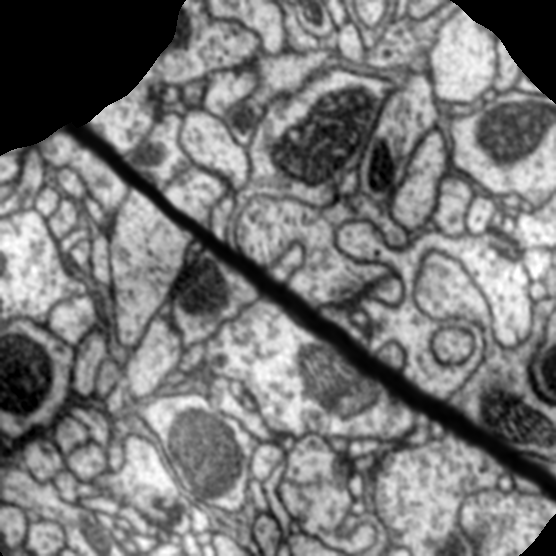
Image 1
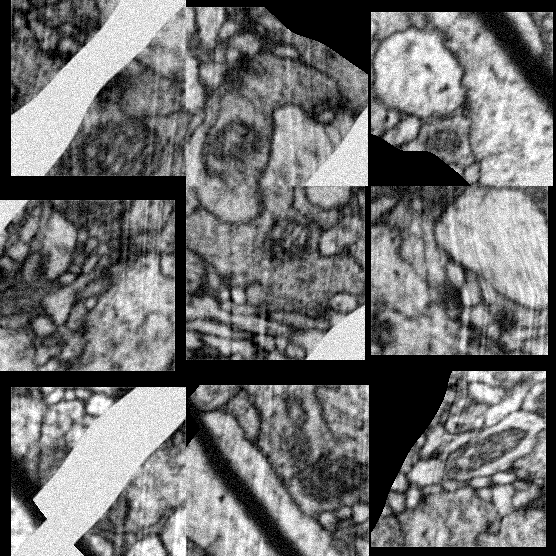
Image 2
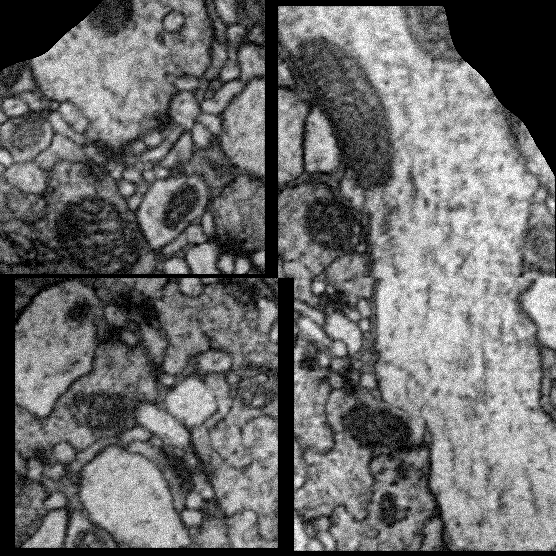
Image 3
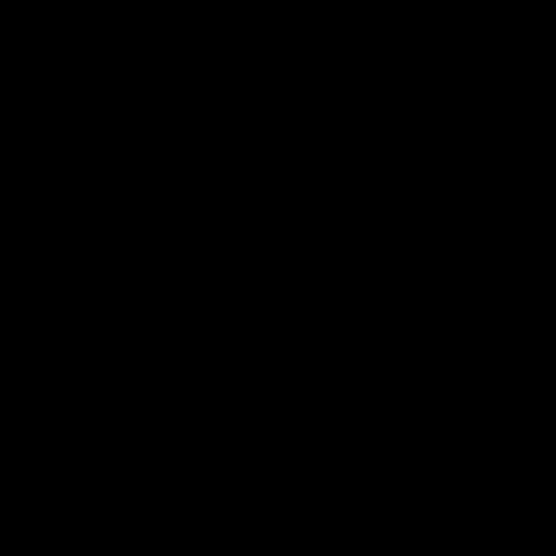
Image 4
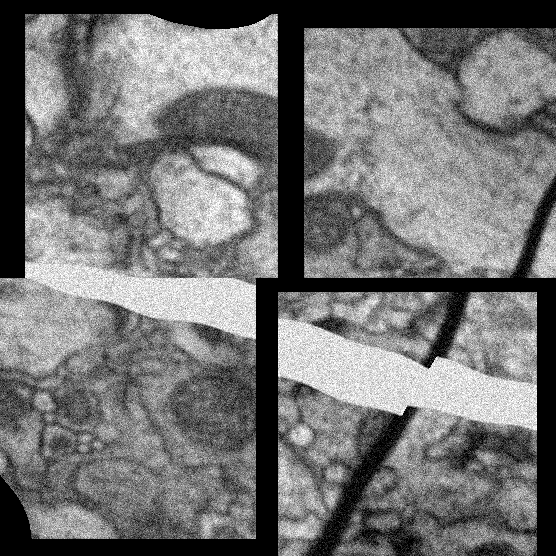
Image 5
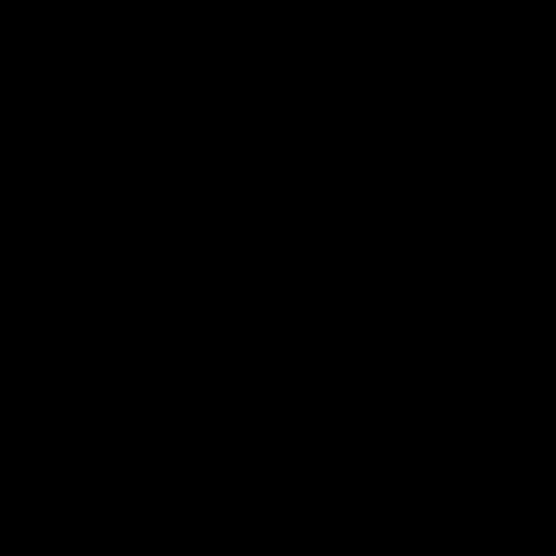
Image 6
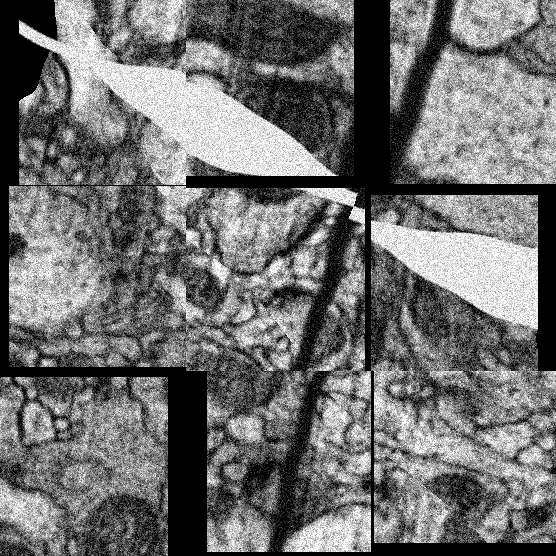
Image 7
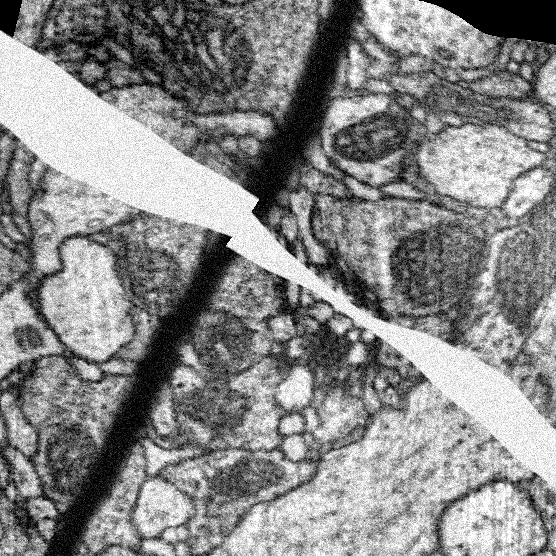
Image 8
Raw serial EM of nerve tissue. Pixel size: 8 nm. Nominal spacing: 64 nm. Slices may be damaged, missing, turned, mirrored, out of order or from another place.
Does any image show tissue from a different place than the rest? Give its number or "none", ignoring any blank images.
1

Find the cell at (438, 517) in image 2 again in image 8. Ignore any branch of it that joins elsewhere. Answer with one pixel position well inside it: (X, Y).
(234, 481)

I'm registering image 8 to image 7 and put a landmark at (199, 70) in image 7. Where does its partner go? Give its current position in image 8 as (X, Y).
(509, 191)

